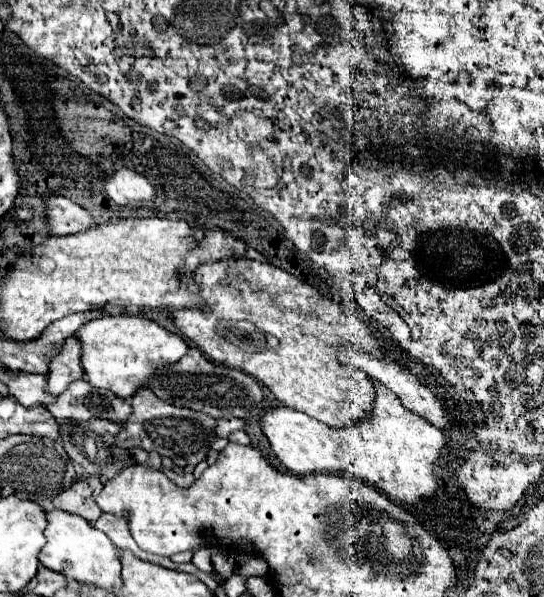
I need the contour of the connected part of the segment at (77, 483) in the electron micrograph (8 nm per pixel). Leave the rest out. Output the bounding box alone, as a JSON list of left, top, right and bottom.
[53,475,103,523]

